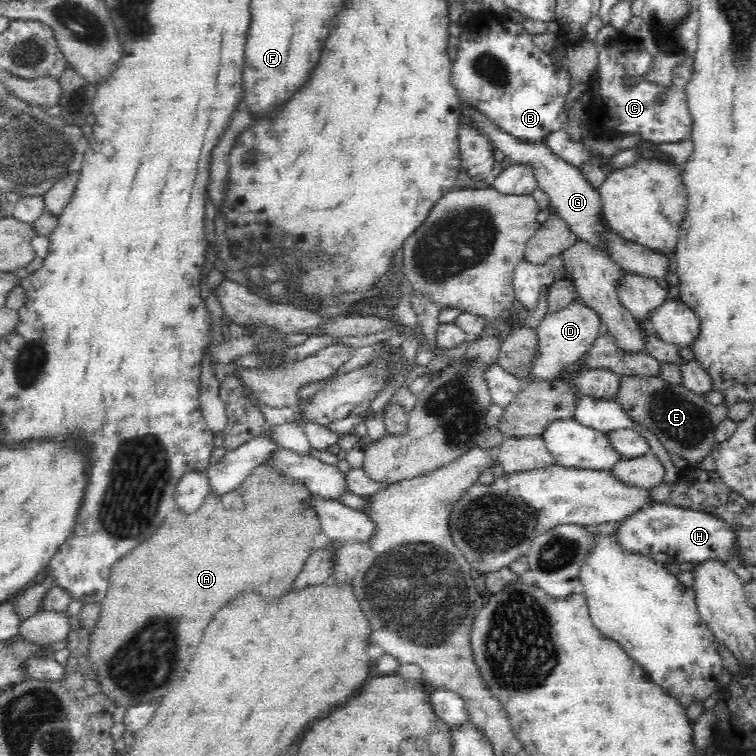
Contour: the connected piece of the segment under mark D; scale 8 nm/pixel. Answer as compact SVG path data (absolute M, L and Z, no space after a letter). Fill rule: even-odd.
M576 287L575 293L575 298L566 309L552 314L547 313L535 329L540 350L538 350L538 358L533 361L535 363L531 370L531 380L528 381L549 380L558 375L564 366L581 360L591 350L596 337L599 336L600 324L603 324L600 315L588 309L588 306L580 301Z

